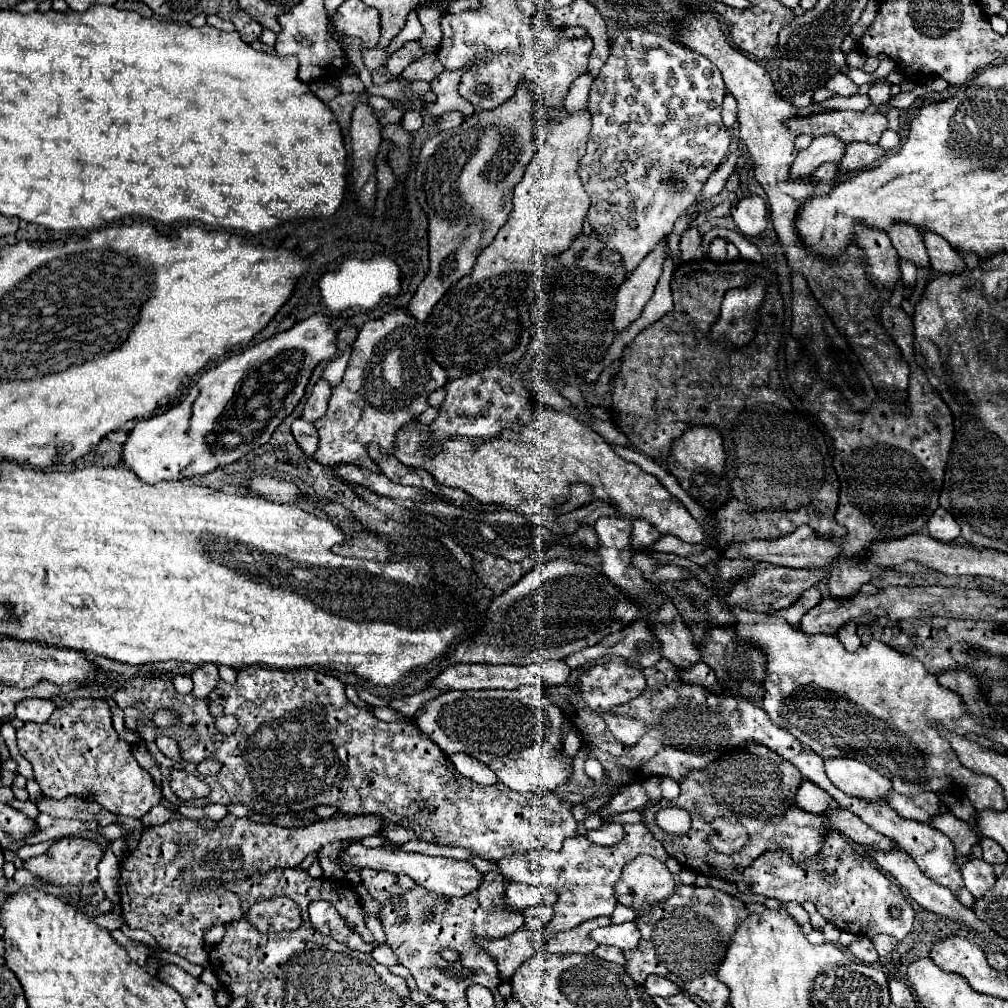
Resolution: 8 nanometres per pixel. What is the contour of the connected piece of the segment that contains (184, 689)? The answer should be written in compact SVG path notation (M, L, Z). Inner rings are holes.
M176 675L173 680L173 685L177 692L181 694L189 694L193 689L193 682L191 677L185 675Z

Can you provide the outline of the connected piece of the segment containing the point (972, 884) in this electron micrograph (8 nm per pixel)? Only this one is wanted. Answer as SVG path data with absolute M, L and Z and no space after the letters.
M973 856L967 858L967 862L961 866L961 874L963 874L967 890L975 898L981 898L995 884L993 866L987 864L987 862L983 862L981 858L973 858Z

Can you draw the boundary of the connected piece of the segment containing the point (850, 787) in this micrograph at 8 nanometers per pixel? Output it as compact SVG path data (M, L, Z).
M827 758L825 762L827 778L839 786L839 790L861 798L861 800L881 800L891 792L891 780L883 778L877 770L855 758Z

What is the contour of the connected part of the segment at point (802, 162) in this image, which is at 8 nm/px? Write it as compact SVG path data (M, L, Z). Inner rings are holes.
M823 134L819 138L813 138L807 150L801 150L791 166L791 176L799 178L805 174L815 172L823 162L839 162L845 154L847 144L839 142L833 134Z

